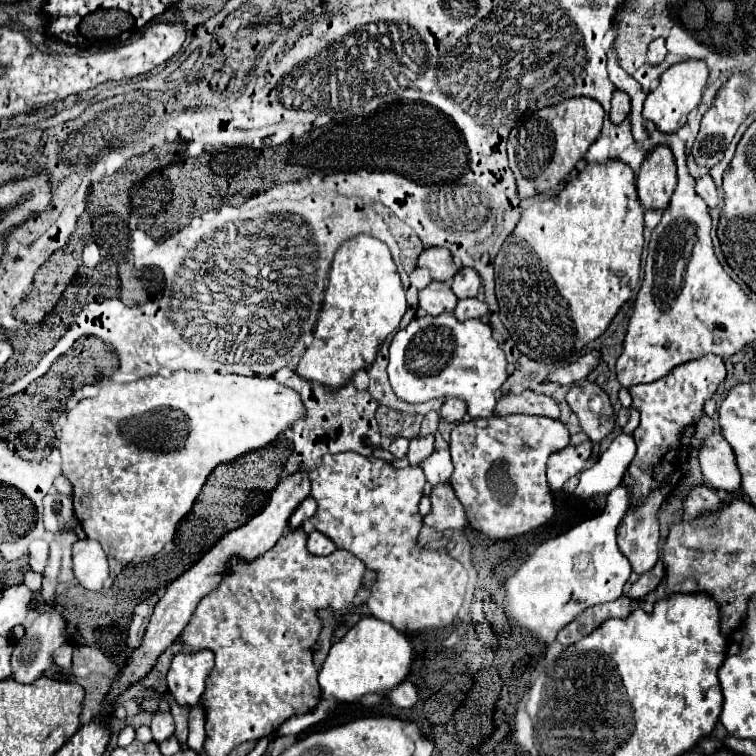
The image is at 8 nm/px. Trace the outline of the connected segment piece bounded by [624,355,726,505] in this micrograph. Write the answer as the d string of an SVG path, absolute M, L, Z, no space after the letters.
M702 355L700 359L682 363L670 371L670 375L648 383L648 385L634 385L630 389L632 395L632 407L636 407L642 415L642 421L638 429L634 431L636 441L636 457L630 463L630 469L624 477L624 483L630 487L632 503L640 503L646 495L650 495L652 489L660 487L668 473L676 469L676 465L670 461L670 457L678 457L678 439L680 431L688 425L698 423L702 417L702 405L704 401L712 399L716 387L724 381L726 367L720 355Z

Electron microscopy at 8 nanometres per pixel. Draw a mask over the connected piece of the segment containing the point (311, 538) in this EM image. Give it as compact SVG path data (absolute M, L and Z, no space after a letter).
M312 531L308 535L308 551L312 555L330 555L336 551L336 545L326 537L326 535L320 535L318 531Z

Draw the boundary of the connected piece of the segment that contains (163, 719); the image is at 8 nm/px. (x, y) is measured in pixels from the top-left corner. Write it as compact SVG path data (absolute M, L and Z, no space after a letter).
M154 711L152 721L150 721L150 731L152 731L156 743L172 737L174 735L174 719L172 719L170 711Z

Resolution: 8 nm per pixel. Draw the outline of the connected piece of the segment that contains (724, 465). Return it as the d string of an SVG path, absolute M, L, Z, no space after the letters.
M720 433L708 435L700 441L698 461L704 481L714 489L724 489L728 493L738 493L740 473L736 471L736 459L726 439Z

